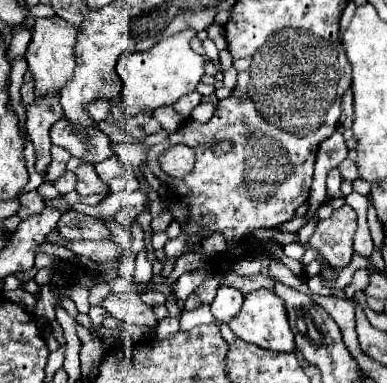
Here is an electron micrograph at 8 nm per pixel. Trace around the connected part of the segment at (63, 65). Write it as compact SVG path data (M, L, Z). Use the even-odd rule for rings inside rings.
M51 16L51 18L35 20L33 40L27 48L27 64L29 64L29 72L33 74L33 80L35 80L35 96L37 98L61 94L61 90L73 80L73 72L77 66L75 58L73 58L75 42L77 42L77 30L63 18Z

